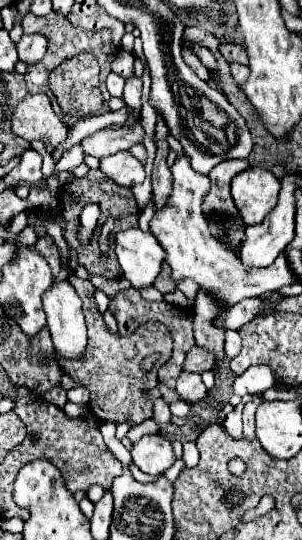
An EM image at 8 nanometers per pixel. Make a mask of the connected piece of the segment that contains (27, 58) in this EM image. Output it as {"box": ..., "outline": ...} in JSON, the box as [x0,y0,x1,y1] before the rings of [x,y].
{"box":[17,35,49,65],"outline":[[[23,35],[21,41],[17,43],[19,59],[27,65],[33,65],[45,57],[47,47],[49,47],[49,41],[45,35]]]}

